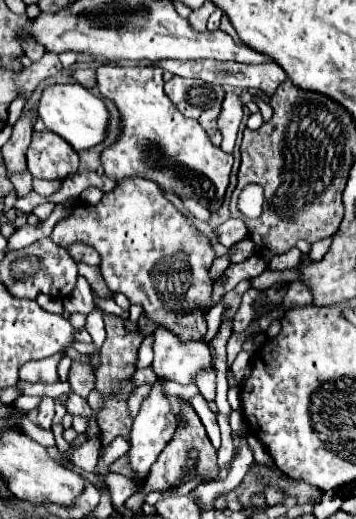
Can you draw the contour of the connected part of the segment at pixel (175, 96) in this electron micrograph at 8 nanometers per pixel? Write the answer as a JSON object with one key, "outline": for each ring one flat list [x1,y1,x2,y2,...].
{"outline":[[173,76,165,84,165,94,187,118,195,118,203,126,215,146,221,144,221,132,217,130,217,118,225,98,225,90,221,86]]}

